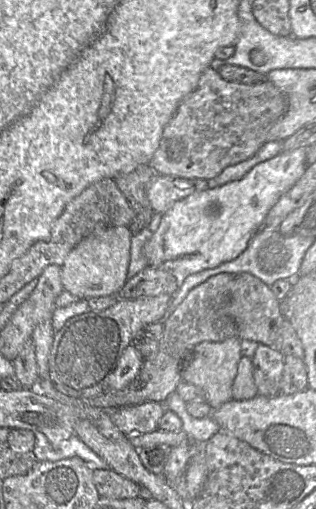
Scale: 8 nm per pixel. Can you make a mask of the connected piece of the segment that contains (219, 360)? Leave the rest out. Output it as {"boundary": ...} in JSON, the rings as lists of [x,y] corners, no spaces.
{"boundary":[[[231,337],[221,342],[201,342],[187,354],[192,356],[190,364],[181,371],[182,381],[201,388],[205,394],[205,402],[212,410],[232,400],[232,385],[242,357],[240,342],[241,339],[238,337]]]}

